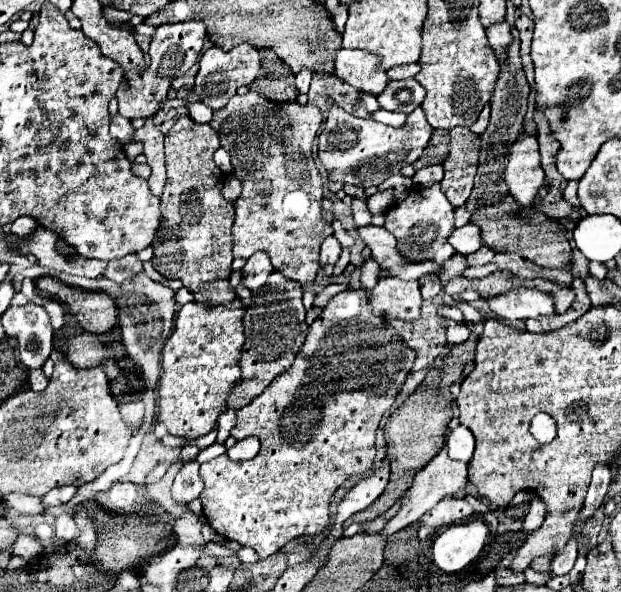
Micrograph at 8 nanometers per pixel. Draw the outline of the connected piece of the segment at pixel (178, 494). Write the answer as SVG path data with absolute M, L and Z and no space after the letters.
M189 461L177 473L173 483L173 499L187 505L203 491L203 481L199 477L199 461Z

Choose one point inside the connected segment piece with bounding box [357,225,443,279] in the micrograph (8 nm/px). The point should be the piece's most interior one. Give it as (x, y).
(383, 245)

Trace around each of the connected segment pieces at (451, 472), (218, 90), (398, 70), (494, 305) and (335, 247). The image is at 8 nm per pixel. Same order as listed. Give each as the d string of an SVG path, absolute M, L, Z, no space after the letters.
M443 447L441 453L437 453L437 455L431 459L431 463L429 463L427 467L423 467L423 469L415 475L409 493L403 497L403 505L401 505L399 513L385 525L385 529L381 531L381 535L383 535L383 537L393 535L395 531L401 531L401 529L405 529L407 525L419 521L419 517L421 517L423 513L427 513L429 509L433 509L443 497L455 495L455 493L461 491L465 485L467 485L467 463L449 459L447 447Z
M243 43L239 47L233 47L231 51L223 51L221 47L211 47L209 51L203 53L199 65L201 65L201 69L195 77L193 91L211 109L221 109L221 105L225 105L229 101L229 97L233 97L241 85L249 85L257 77L261 61L259 61L259 49Z
M418 62L410 64L402 64L392 67L387 71L388 77L391 81L407 79L414 77L420 71Z
M515 287L509 293L491 297L487 301L489 309L499 317L507 321L515 319L537 319L537 317L555 317L555 303L553 295L539 289L527 289L527 287Z
M331 235L323 241L321 245L321 265L335 265L335 261L339 259L339 253L341 253L341 243Z

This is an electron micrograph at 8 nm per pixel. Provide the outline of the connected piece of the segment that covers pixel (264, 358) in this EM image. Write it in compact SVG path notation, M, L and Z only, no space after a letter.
M269 281L263 285L263 295L253 293L255 301L271 301L269 305L249 305L247 313L243 317L243 325L245 325L245 349L243 349L243 357L241 357L241 371L245 373L245 381L241 381L241 385L237 385L237 389L233 389L233 393L229 395L229 407L231 409L241 409L245 405L249 405L255 397L259 397L265 387L279 377L281 373L285 373L293 359L297 357L305 335L307 335L307 323L305 323L305 307L301 301L301 285L293 283L287 285L287 293L285 297L281 295L271 295L271 291L281 291L285 287L285 283L277 283L277 281Z

